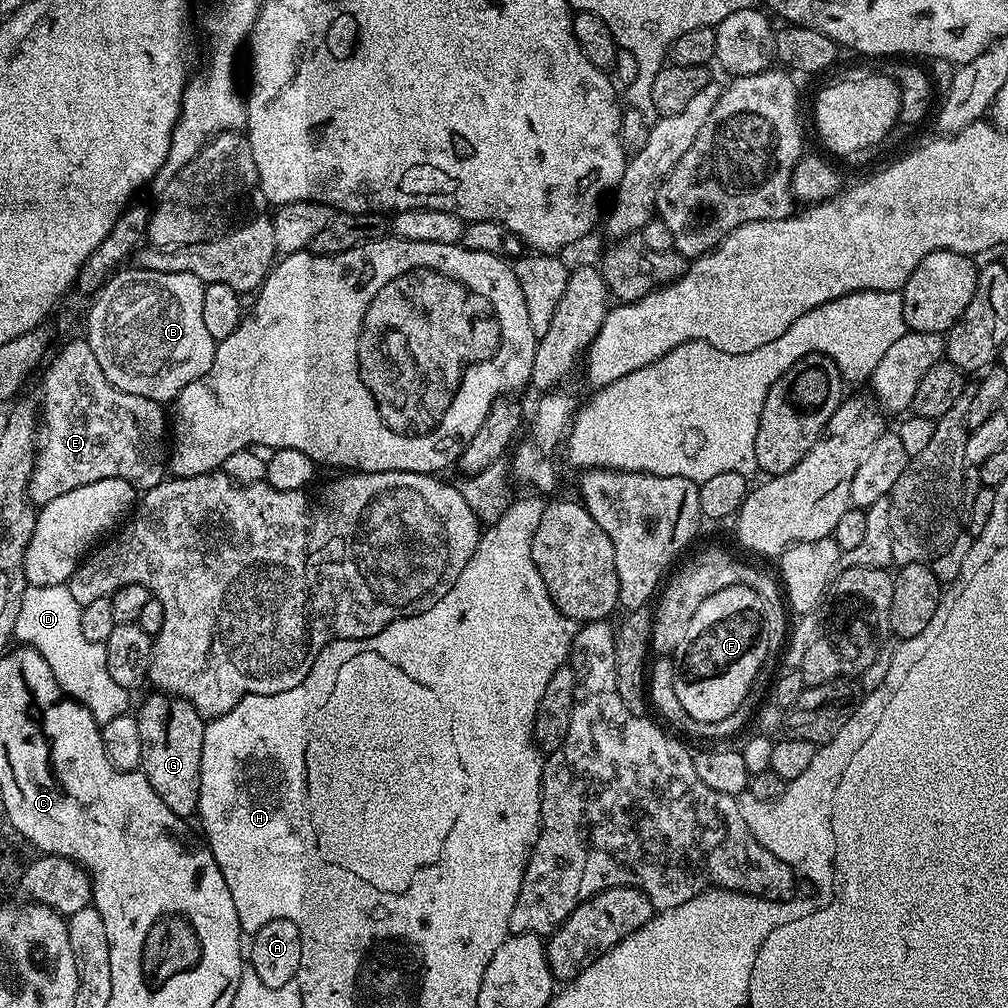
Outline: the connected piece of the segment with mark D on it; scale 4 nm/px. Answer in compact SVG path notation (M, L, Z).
M63 584L58 586L29 586L22 594L22 610L18 610L15 639L21 645L38 650L38 654L42 654L42 658L46 658L46 666L50 666L50 670L65 697L77 700L79 704L86 706L86 710L90 710L90 714L94 714L97 724L102 726L106 722L110 722L110 718L118 718L129 711L130 692L123 689L122 686L118 686L118 683L114 682L110 676L110 671L107 669L105 645L90 642L90 638L86 638L86 634L82 634L82 618L76 620L76 609L81 604L78 602L72 604L73 600L70 590Z

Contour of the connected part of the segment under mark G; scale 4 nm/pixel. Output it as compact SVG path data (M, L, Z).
M159 690L151 693L140 704L140 712L135 713L138 722L138 734L142 734L142 758L140 759L139 771L144 773L144 777L154 786L154 794L174 810L174 814L181 818L195 817L196 807L200 797L200 767L202 766L202 742L204 741L204 725L206 723L203 716L198 714L198 710L188 700L183 700L180 696L169 696L167 692Z

